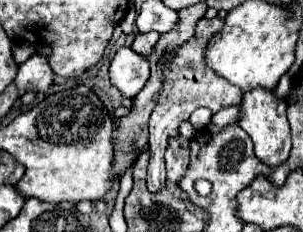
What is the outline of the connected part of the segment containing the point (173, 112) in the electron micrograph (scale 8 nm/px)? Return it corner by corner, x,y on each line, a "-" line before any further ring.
201,19
197,23
195,35
189,39
189,43
181,45
181,49
177,49
177,53
173,53
173,57
167,57
167,61
163,63
163,87
161,93
157,97
157,105
151,113
149,119
149,167
147,167
147,189
149,193
157,193
163,185
165,185
165,163
163,163
163,153
167,149
169,139
179,137
179,125
183,121
189,121
189,115
199,109
199,107
207,107
213,109
213,113
231,107
231,105
239,105
241,103
241,89
237,89
235,85
227,83
225,79
217,77
203,59
205,53
205,45
209,41
209,37
217,31
223,29
223,21
221,19

